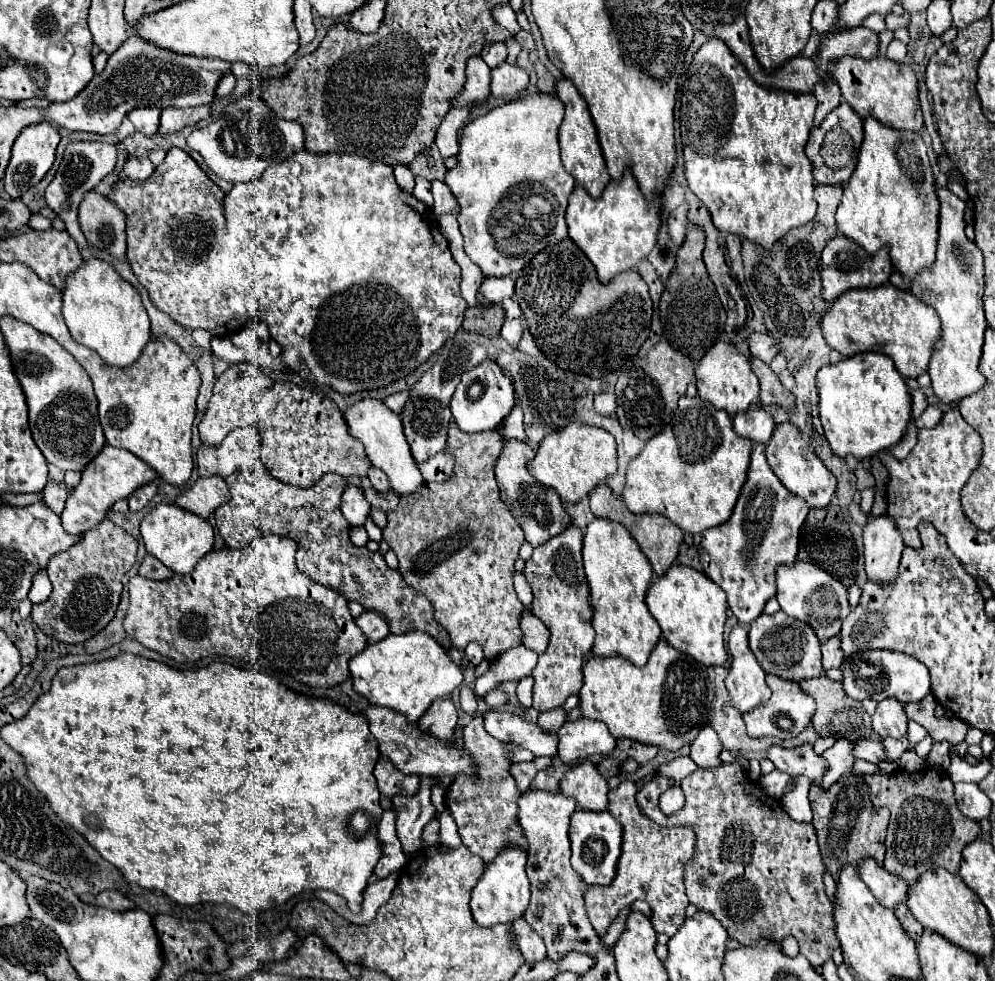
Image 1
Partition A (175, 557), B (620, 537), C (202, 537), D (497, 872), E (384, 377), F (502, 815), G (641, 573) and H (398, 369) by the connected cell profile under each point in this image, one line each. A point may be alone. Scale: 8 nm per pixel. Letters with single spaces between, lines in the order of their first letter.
A C
B G
D
E H
F

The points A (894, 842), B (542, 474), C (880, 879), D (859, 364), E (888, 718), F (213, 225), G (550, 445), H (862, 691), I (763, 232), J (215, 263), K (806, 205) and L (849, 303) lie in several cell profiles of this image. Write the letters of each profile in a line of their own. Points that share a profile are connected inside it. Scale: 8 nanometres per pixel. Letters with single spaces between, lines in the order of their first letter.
A
B G
C
D
E
F J
H
I K
L

